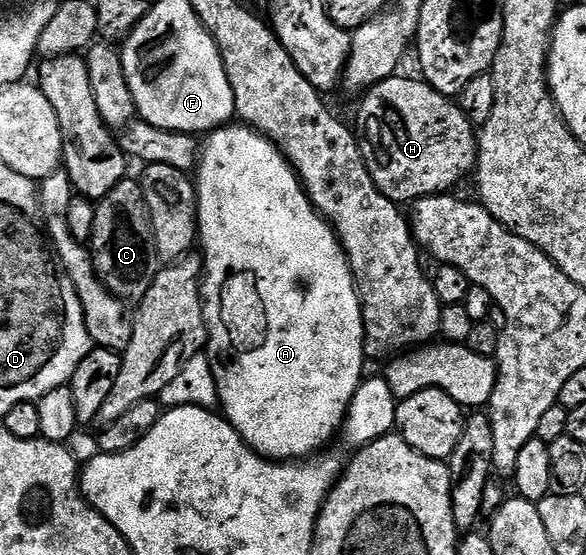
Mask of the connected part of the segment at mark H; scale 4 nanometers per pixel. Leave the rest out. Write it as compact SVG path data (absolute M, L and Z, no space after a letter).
M396 73L390 79L381 81L377 86L371 88L358 100L359 112L355 115L354 130L357 132L358 138L361 140L359 148L363 154L365 165L369 169L369 173L373 177L373 181L377 185L377 189L385 197L389 197L392 201L400 205L414 204L415 200L423 199L427 195L438 195L440 193L450 192L455 186L466 177L467 174L474 172L477 167L477 156L479 154L479 144L477 142L477 129L465 117L465 113L461 113L458 102L454 98L442 95L440 91L434 91L430 85L422 78L402 79L402 74Z

